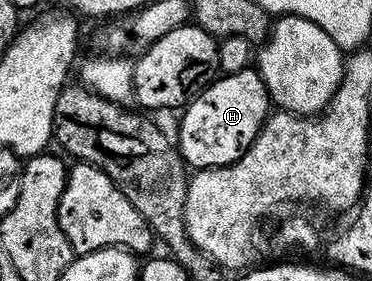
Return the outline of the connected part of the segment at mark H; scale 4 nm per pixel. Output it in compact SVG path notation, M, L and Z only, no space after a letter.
M248 68L216 77L203 91L196 94L186 106L182 107L183 119L179 122L179 142L177 138L178 152L192 171L233 164L250 148L255 137L262 132L272 110L271 97L267 95L267 86L263 83L263 77L259 75L258 69Z

